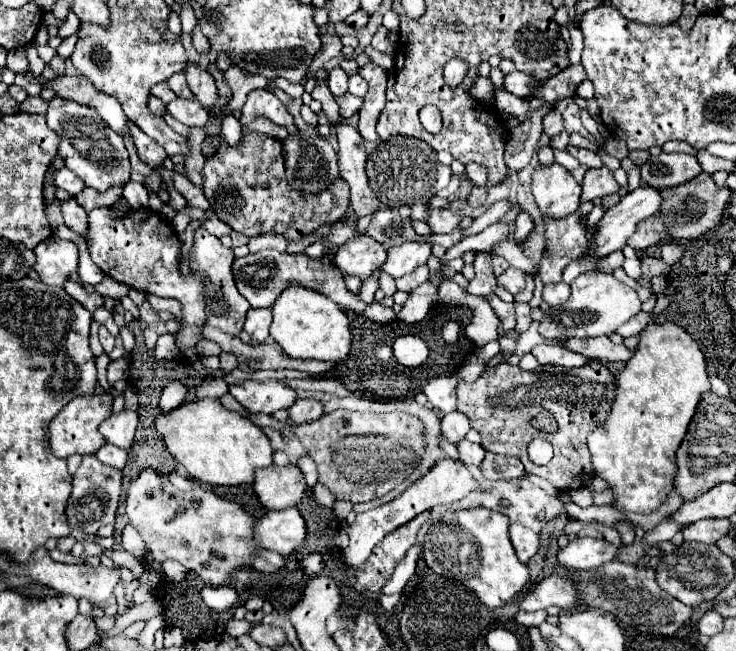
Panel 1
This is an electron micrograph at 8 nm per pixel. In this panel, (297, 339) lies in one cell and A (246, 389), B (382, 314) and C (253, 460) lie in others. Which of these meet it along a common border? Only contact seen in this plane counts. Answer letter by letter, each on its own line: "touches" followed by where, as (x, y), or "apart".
A: apart
B: touches (311, 289)
C: apart

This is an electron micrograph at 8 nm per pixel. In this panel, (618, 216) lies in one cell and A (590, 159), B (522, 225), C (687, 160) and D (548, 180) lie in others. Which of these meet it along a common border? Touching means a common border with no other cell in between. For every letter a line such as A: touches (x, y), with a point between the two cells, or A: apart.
A: apart
B: apart
C: touches (650, 185)
D: apart

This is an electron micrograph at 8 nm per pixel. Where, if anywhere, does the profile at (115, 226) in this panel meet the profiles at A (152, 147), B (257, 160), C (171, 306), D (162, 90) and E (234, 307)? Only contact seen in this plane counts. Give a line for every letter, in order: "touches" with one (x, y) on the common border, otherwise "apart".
A: apart
B: apart
C: touches (171, 298)
D: apart
E: touches (204, 292)

